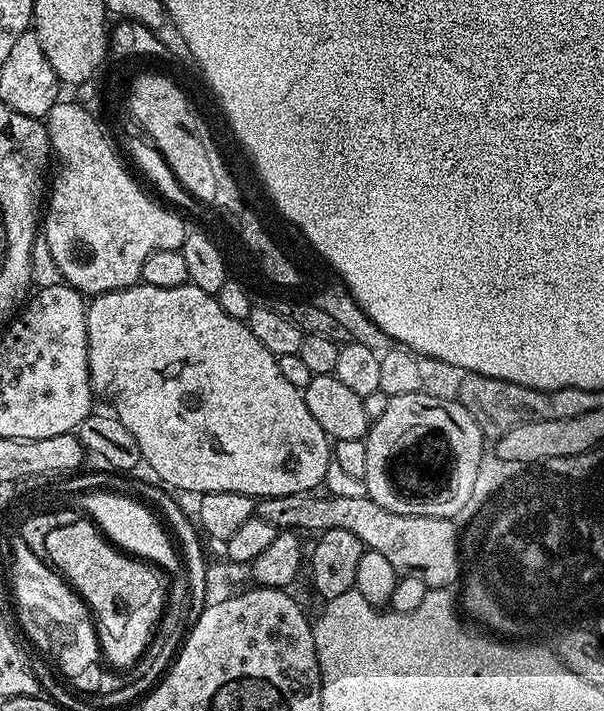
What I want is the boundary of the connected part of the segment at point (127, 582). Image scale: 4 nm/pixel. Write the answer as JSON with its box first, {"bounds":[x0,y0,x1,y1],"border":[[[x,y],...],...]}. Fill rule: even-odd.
{"bounds":[46,518,166,670],"border":[[[72,518],[68,525],[58,526],[47,535],[46,560],[87,604],[95,621],[103,659],[116,670],[131,668],[144,655],[150,635],[156,631],[158,617],[164,611],[166,588],[165,585],[160,585],[160,580],[156,577],[157,569],[151,563],[117,548],[106,539],[91,519],[83,519]]]}

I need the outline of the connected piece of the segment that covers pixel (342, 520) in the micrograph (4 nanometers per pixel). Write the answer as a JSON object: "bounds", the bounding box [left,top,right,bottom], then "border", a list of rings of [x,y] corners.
{"bounds":[255,492,462,590],"border":[[[299,492],[289,496],[270,496],[261,499],[256,505],[255,515],[261,516],[278,530],[301,530],[305,528],[311,534],[319,534],[326,530],[348,530],[364,543],[365,549],[370,552],[382,554],[390,566],[394,566],[397,573],[404,574],[416,570],[421,572],[424,579],[424,588],[431,590],[438,588],[438,582],[448,580],[452,584],[457,566],[460,565],[459,552],[462,549],[461,541],[456,541],[456,528],[447,516],[411,516],[410,514],[394,514],[390,510],[382,510],[378,502],[374,502],[368,495],[358,498],[336,497],[334,495],[313,494],[312,492]]]}

